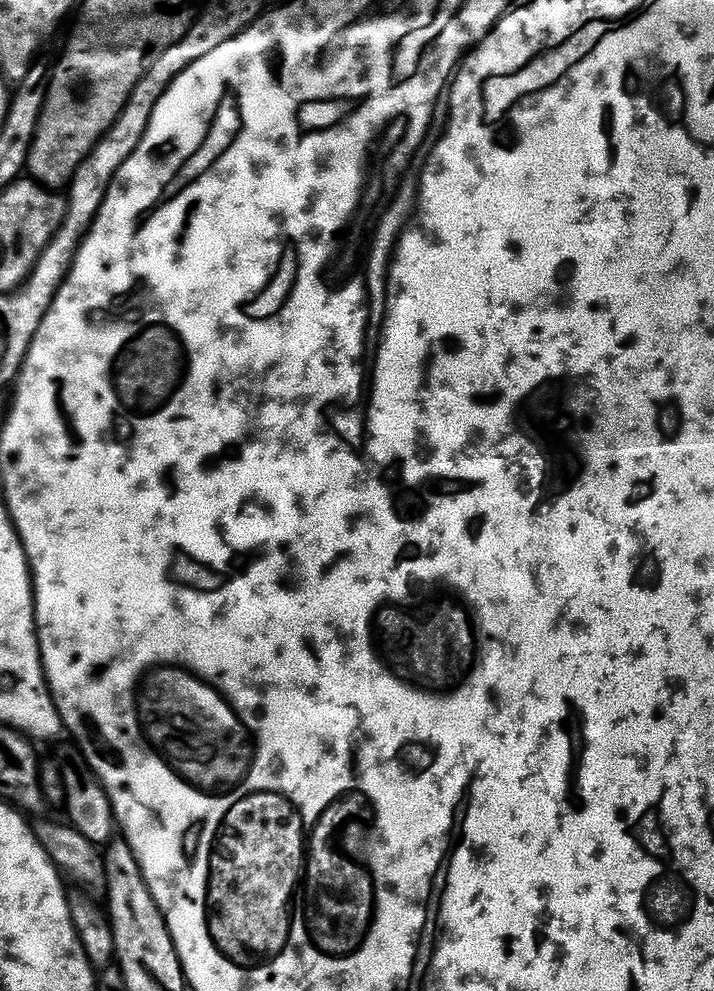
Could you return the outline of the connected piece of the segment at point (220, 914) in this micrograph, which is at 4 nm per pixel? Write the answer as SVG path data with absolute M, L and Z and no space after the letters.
M278 786L272 788L252 788L249 792L238 790L231 793L221 803L220 813L216 820L216 828L212 828L210 839L208 840L208 864L202 870L202 882L204 883L204 933L208 935L208 944L212 944L212 949L224 964L232 964L232 968L242 970L243 968L261 968L263 964L280 955L280 952L288 944L288 930L290 927L290 915L288 916L288 903L292 900L292 895L296 892L296 883L301 883L302 873L306 868L306 829L304 820L300 816L299 810L294 806L286 794L280 792Z

